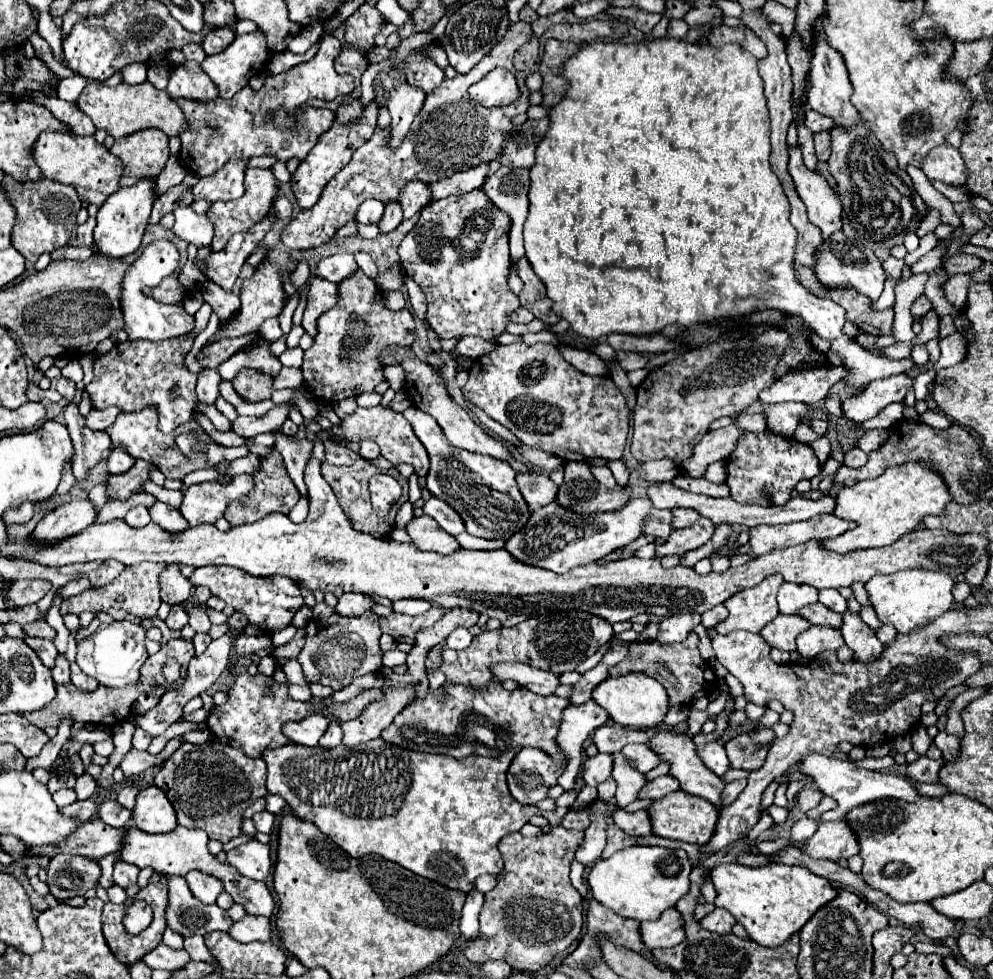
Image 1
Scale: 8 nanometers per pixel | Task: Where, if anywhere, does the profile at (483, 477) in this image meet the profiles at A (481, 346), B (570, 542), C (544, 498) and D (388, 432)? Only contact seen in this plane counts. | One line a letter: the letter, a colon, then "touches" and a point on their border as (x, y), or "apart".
A: apart
B: touches (520, 528)
C: touches (521, 493)
D: touches (419, 441)

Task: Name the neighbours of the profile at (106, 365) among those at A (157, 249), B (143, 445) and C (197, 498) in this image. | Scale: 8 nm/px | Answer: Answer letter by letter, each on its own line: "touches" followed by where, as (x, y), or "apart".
A: touches (160, 340)
B: touches (157, 418)
C: apart

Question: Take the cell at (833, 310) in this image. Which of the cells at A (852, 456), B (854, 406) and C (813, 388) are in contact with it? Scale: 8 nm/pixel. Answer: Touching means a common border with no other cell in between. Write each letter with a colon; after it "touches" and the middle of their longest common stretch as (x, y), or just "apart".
A: apart
B: touches (877, 379)
C: touches (847, 373)

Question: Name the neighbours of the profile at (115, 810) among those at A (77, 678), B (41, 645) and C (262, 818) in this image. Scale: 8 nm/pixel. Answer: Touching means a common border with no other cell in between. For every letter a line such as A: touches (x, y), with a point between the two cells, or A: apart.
A: apart
B: apart
C: apart

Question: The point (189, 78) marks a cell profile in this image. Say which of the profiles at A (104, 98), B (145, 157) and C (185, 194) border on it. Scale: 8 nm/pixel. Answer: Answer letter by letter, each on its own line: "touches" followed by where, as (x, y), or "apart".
A: touches (169, 94)
B: apart
C: apart

